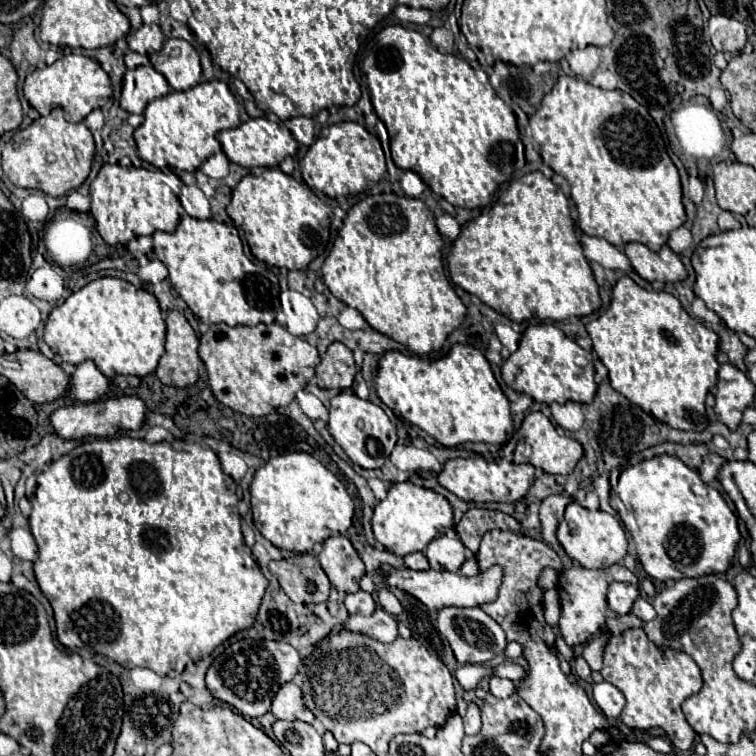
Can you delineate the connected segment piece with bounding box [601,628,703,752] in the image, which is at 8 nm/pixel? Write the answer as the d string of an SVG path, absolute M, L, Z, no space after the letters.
M629 628L619 636L609 634L603 648L601 676L605 682L617 686L627 698L627 704L621 712L623 724L633 730L663 728L677 750L685 752L693 748L697 732L685 720L681 704L701 690L703 678L699 666L689 654L667 646L655 646L643 628Z

